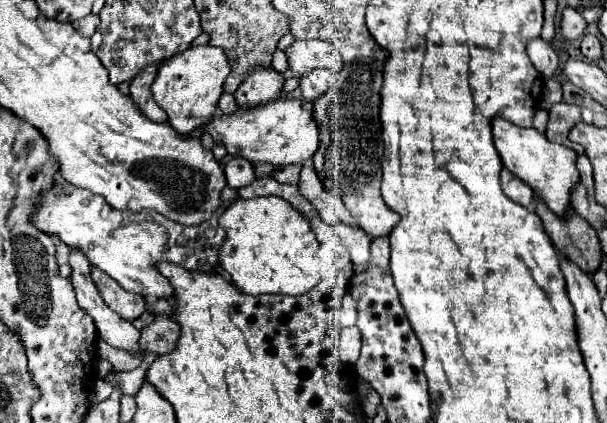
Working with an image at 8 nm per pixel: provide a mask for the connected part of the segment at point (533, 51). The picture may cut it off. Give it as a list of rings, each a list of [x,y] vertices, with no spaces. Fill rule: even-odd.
[[[533,38],[527,42],[527,54],[533,62],[533,66],[545,76],[551,78],[557,72],[557,54],[553,50],[553,46],[549,42],[545,42],[543,38]]]

